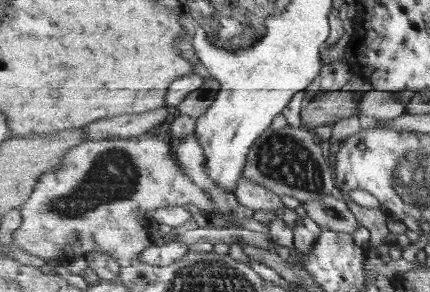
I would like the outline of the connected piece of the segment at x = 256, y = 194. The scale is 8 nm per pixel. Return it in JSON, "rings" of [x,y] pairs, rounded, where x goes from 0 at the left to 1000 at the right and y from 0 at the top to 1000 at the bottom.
{"rings":[[[567,599],[556,613],[544,668],[553,675],[560,702],[588,723],[600,716],[640,719],[649,736],[665,733],[672,723],[658,702],[651,668],[640,664],[630,647],[609,640],[588,613],[574,613]]]}

